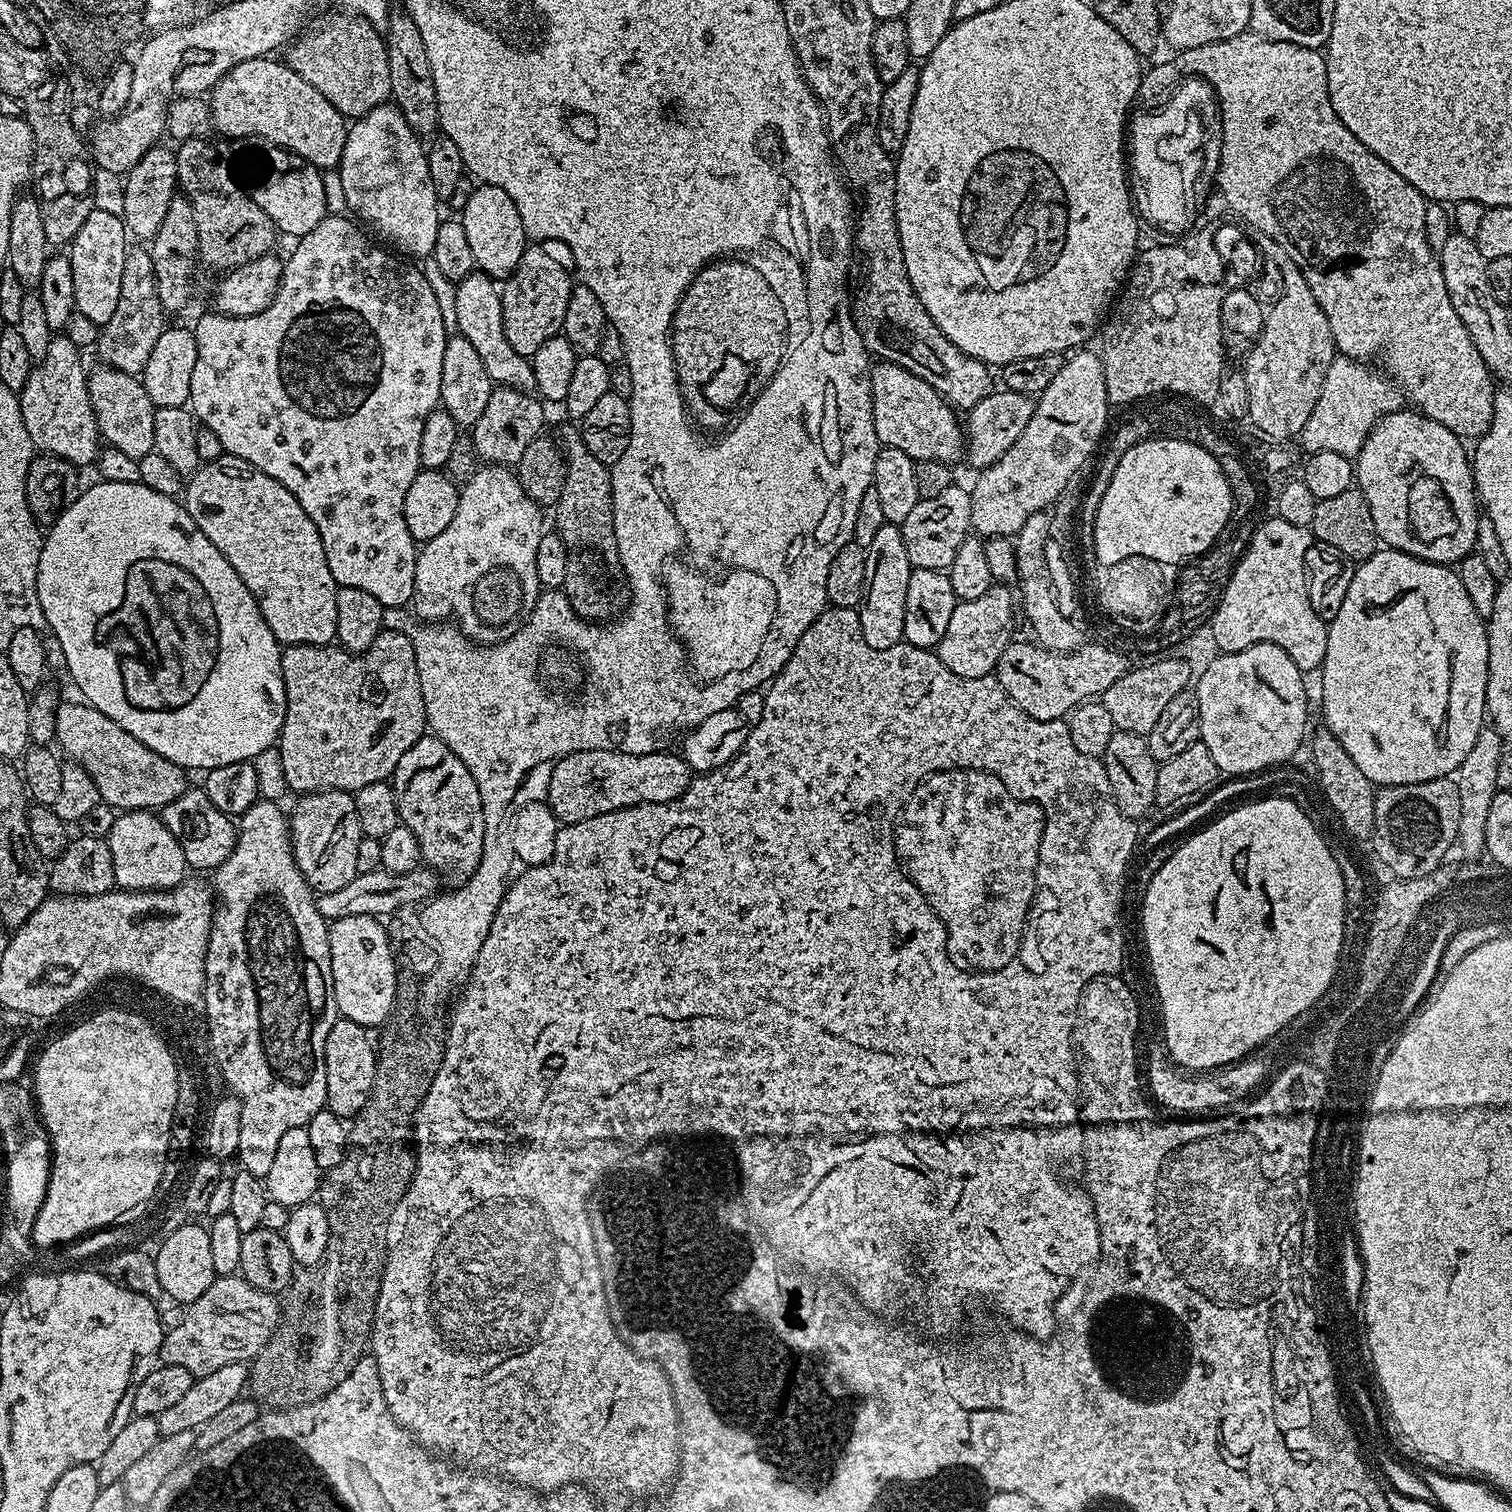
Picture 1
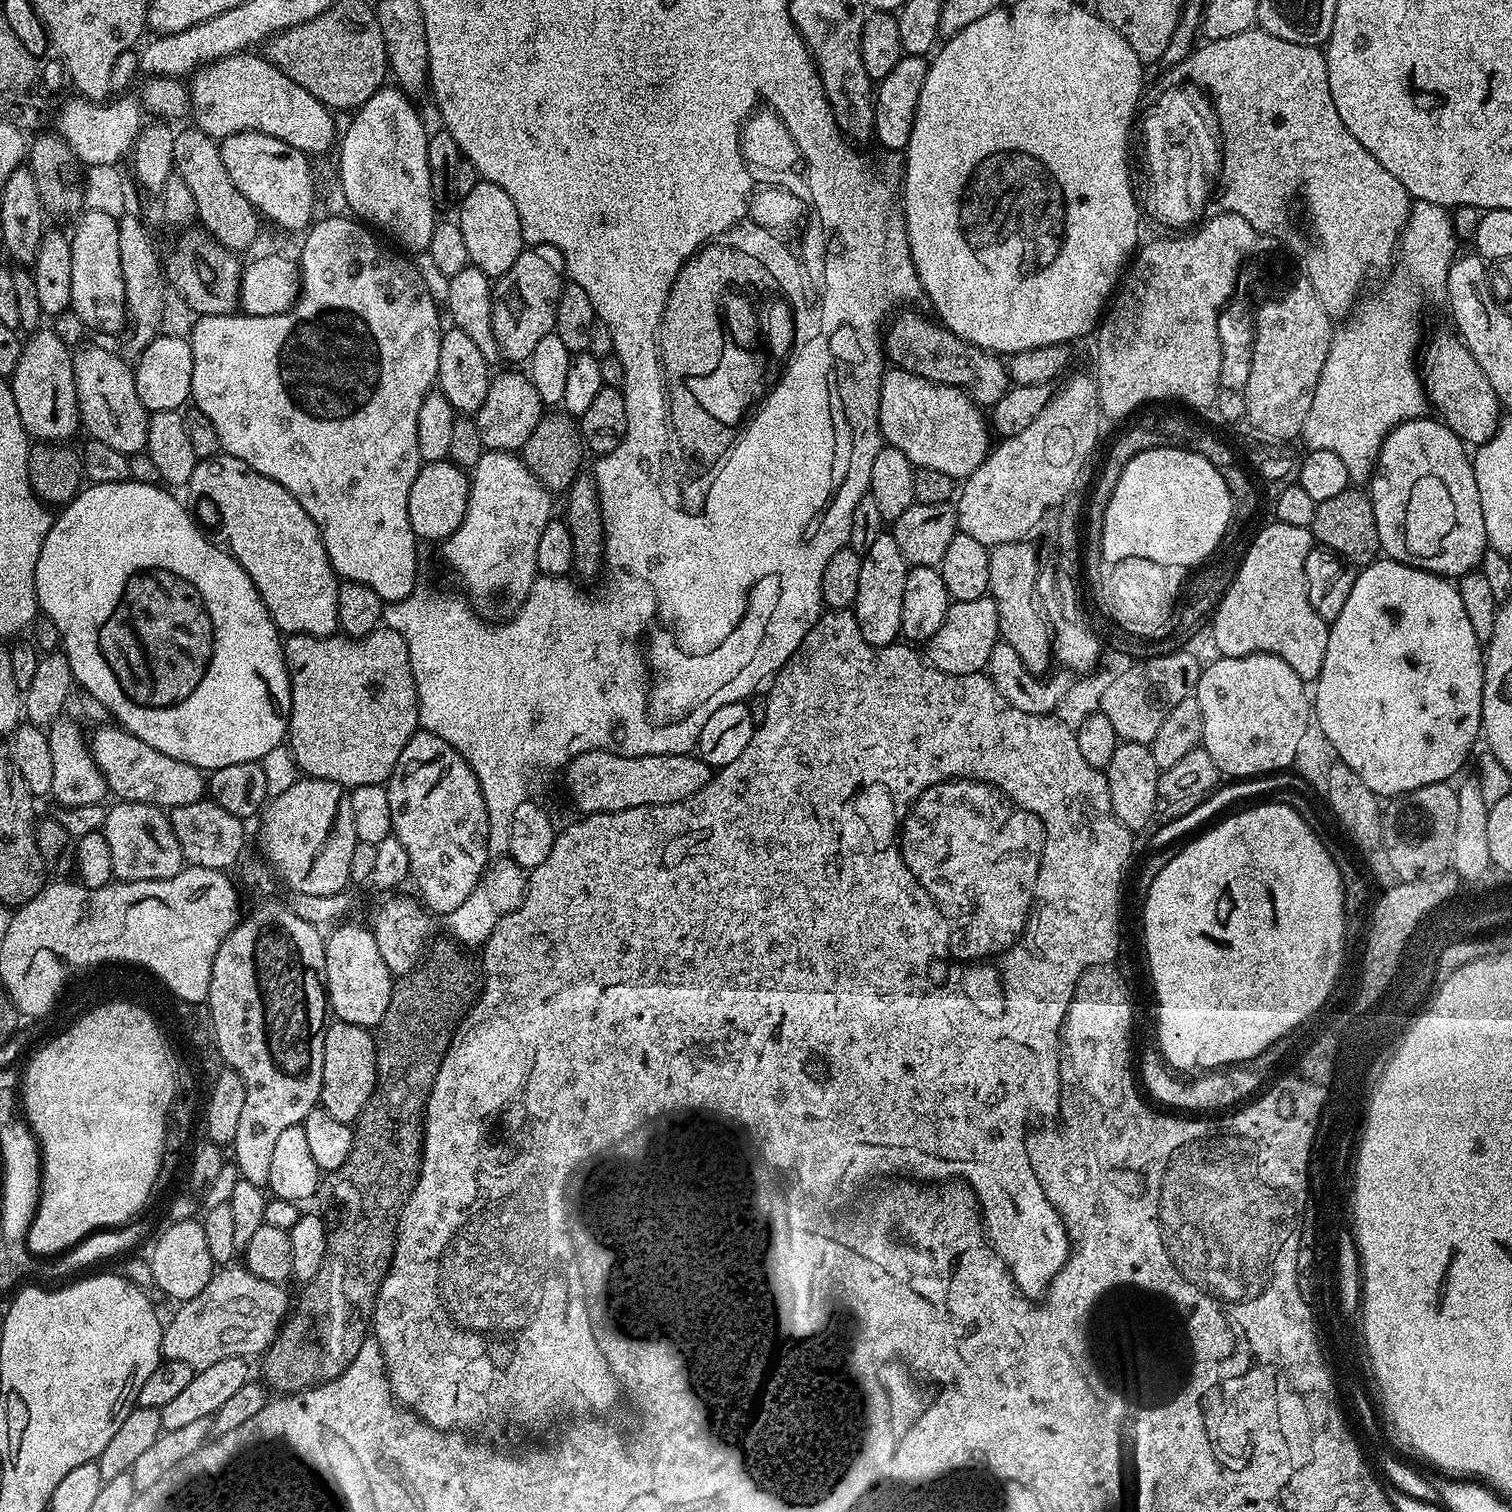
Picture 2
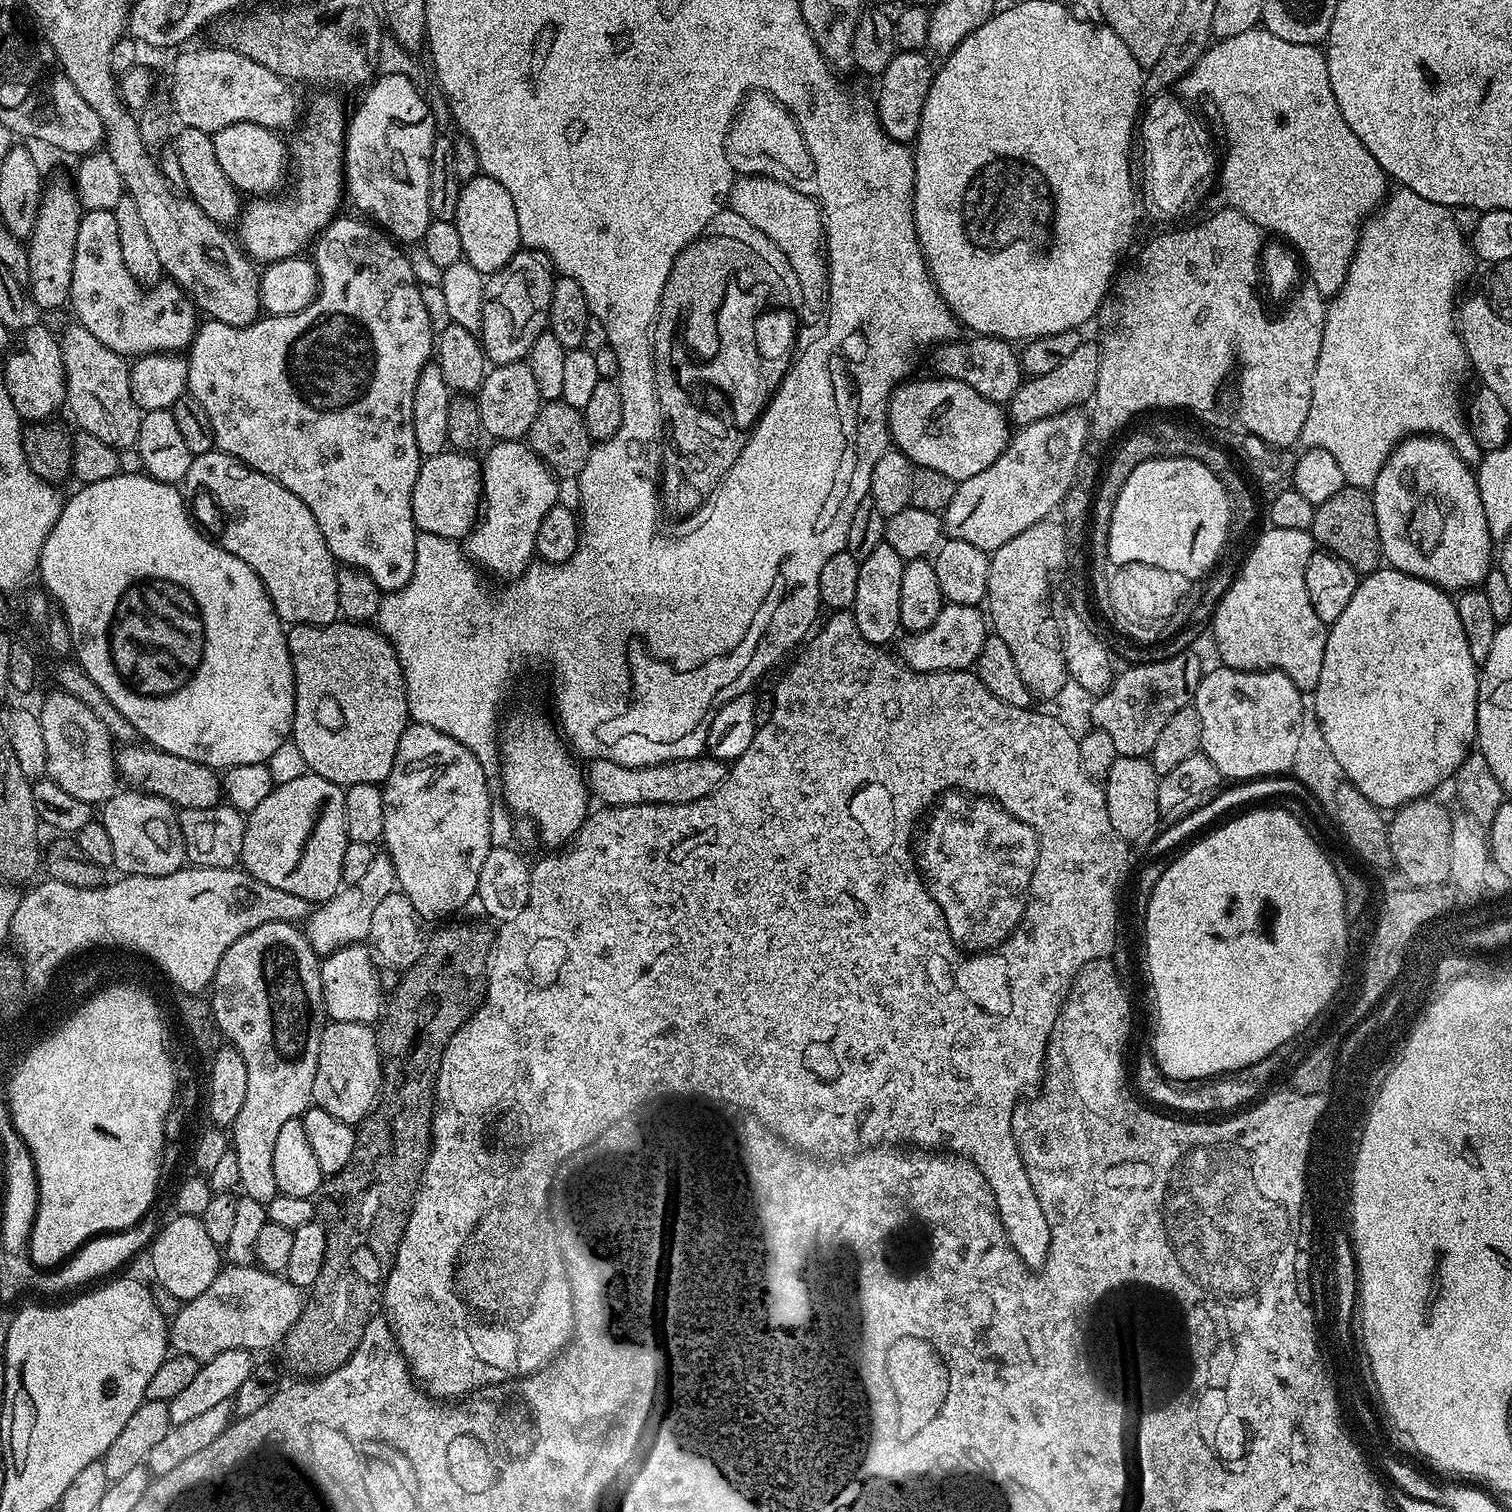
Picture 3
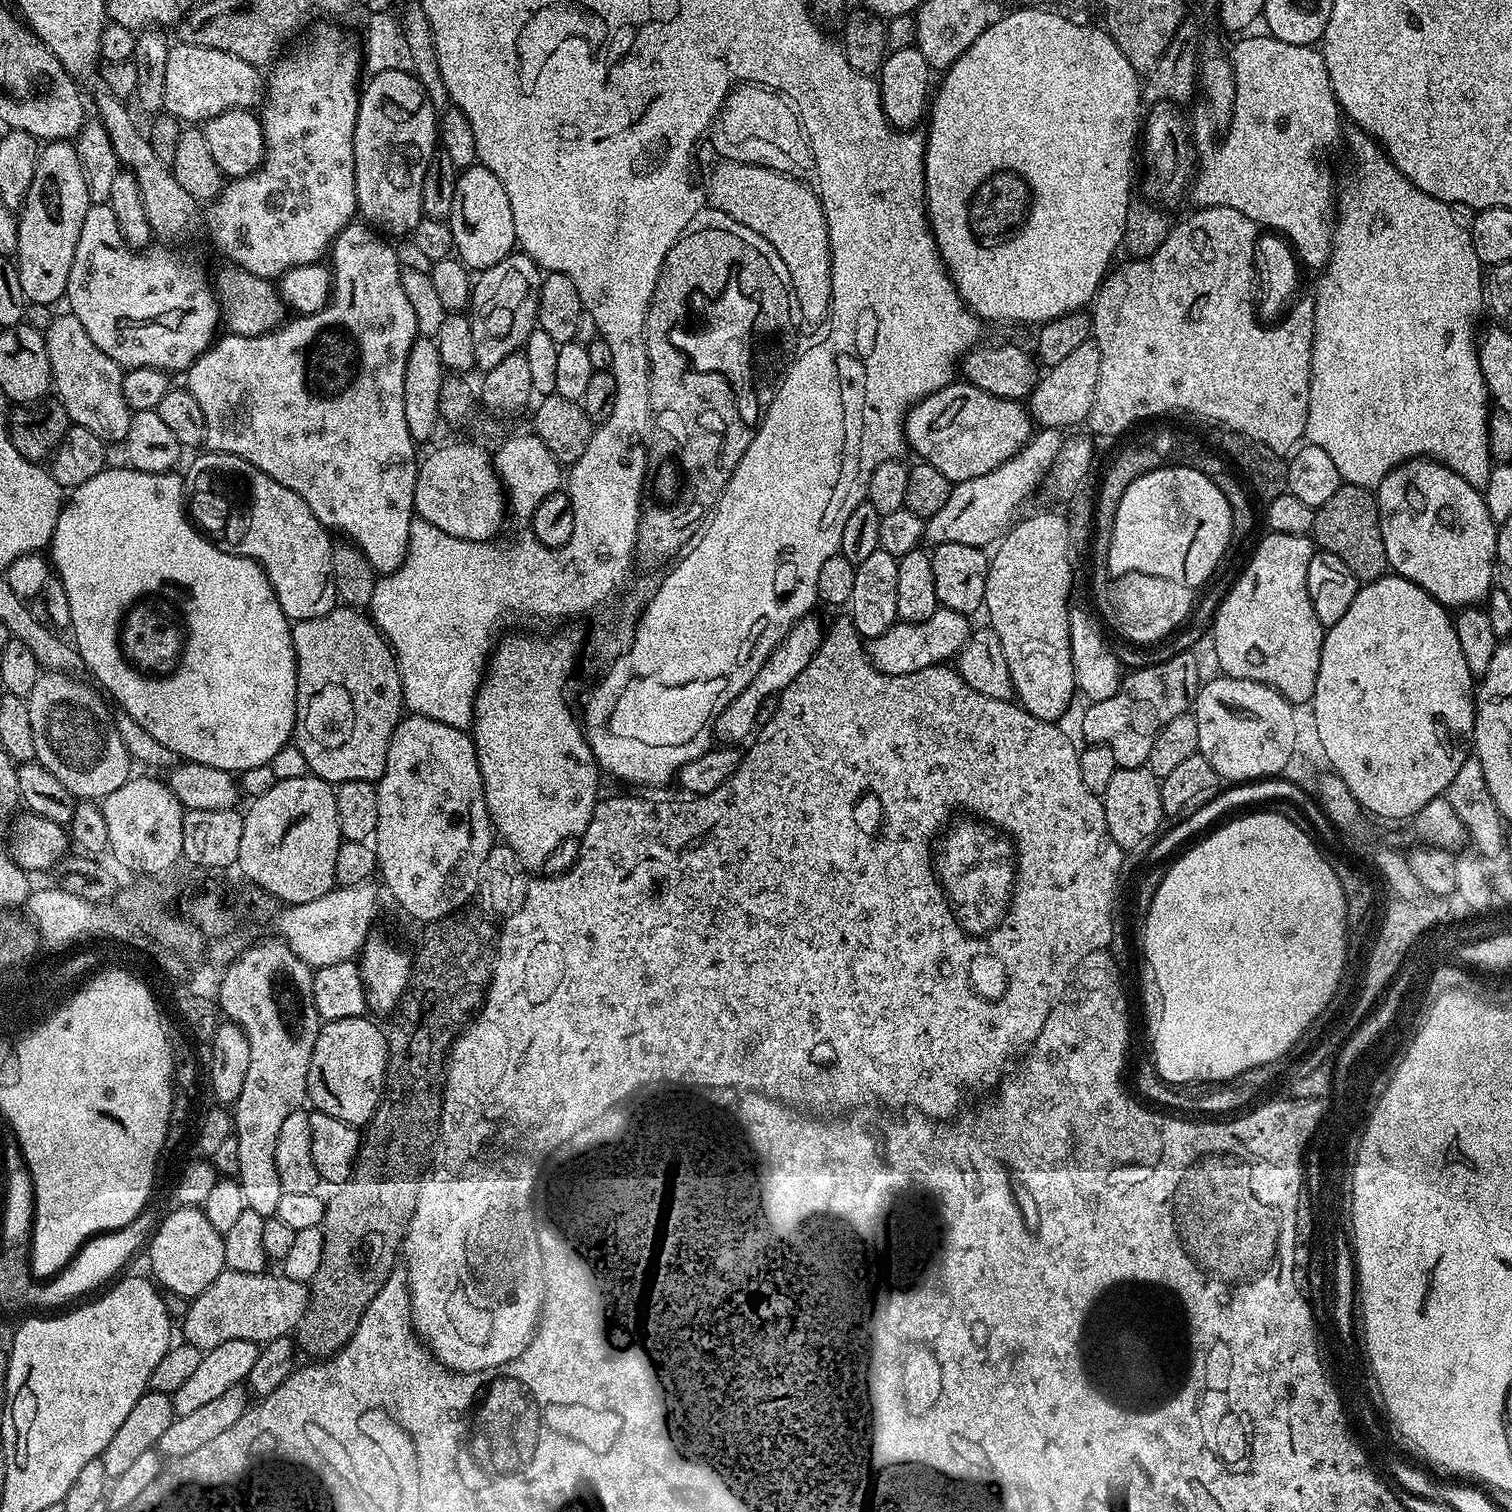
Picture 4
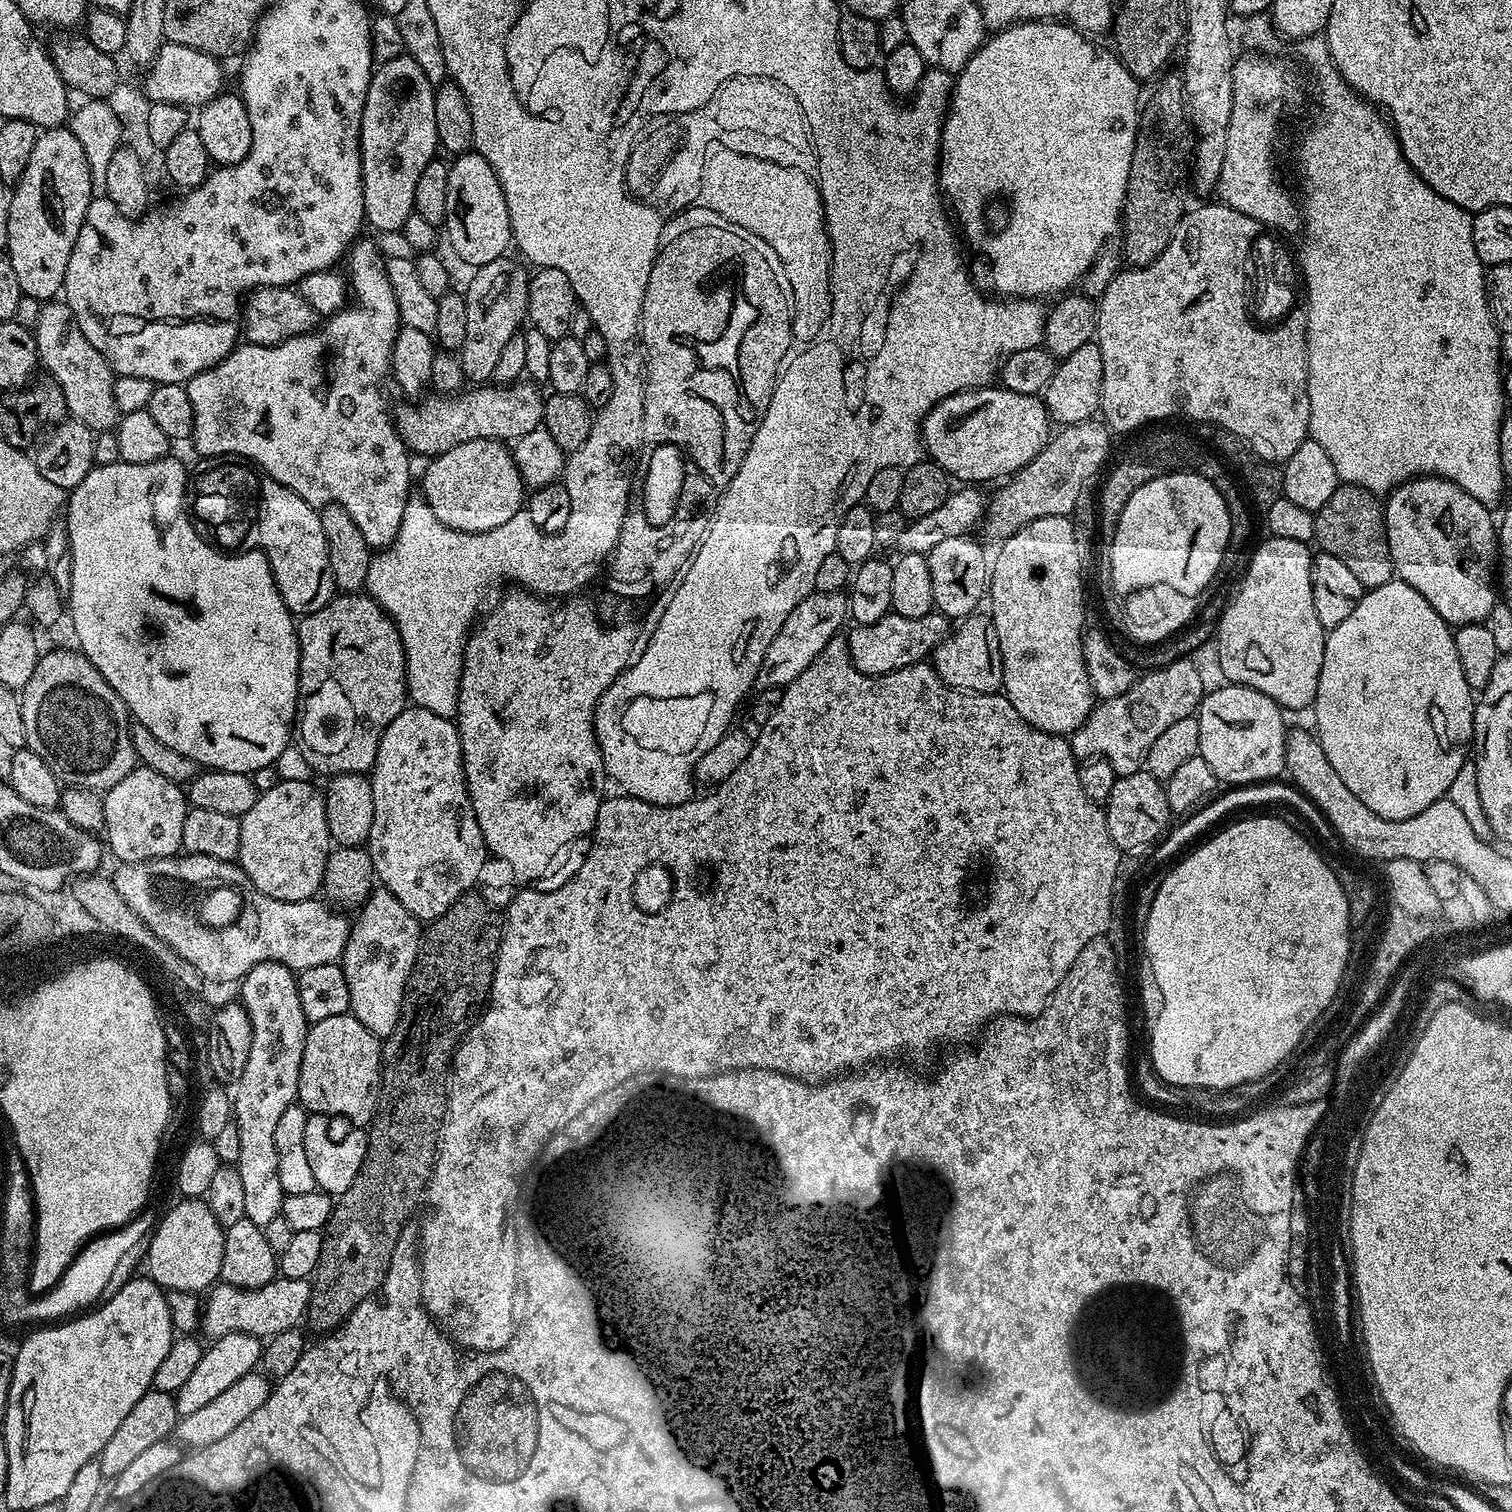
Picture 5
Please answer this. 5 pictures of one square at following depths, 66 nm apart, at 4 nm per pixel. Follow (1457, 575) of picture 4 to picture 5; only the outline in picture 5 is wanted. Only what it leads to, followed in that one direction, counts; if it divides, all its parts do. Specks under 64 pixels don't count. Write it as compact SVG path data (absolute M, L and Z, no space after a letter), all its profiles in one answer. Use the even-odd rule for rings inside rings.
M1439 476L1409 480L1386 496L1384 521L1395 575L1414 586L1414 590L1438 610L1449 626L1483 624L1498 603L1498 588L1494 583L1494 569L1498 564L1498 528L1486 505L1484 500L1470 498L1466 490Z

